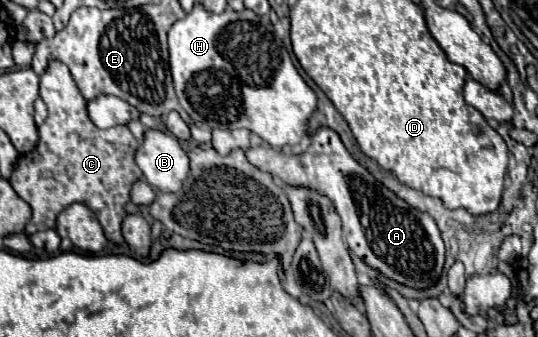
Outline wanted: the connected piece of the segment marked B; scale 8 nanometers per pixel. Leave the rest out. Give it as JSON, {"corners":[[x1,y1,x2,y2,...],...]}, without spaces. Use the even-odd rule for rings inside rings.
{"corners":[[145,129,143,141,141,141,139,149,135,151,135,163,143,171,143,177,147,179,147,183,151,187,155,187,157,191,177,191,177,189,181,189,181,183,183,183,183,179,187,177,187,171,189,171,189,157,181,149,179,141,171,133,163,133,159,129]]}

